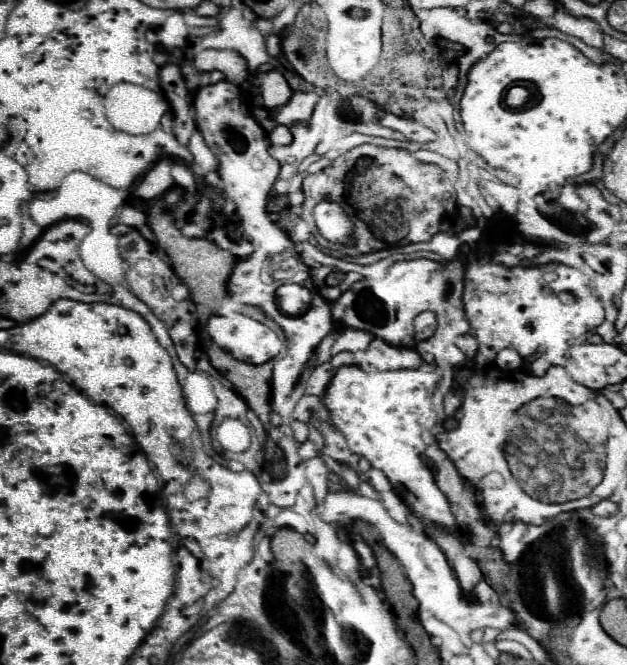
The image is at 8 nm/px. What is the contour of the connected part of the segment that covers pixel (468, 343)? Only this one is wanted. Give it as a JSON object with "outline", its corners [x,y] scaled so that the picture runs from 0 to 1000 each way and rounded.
{"outline":[[[751,504],[729,507],[729,510],[726,510],[726,519],[729,519],[748,540],[758,540],[758,534],[761,534],[761,513],[758,513]]]}

